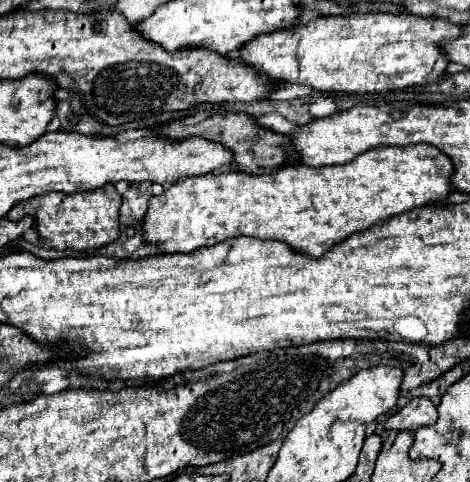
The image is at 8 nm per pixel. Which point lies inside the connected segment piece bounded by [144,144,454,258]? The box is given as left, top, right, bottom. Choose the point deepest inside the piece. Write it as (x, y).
(312, 209)

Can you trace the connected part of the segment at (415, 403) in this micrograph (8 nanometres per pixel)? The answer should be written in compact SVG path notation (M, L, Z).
M414 398L400 412L392 414L386 420L388 430L410 430L414 432L420 426L428 426L436 422L436 406L430 398Z

